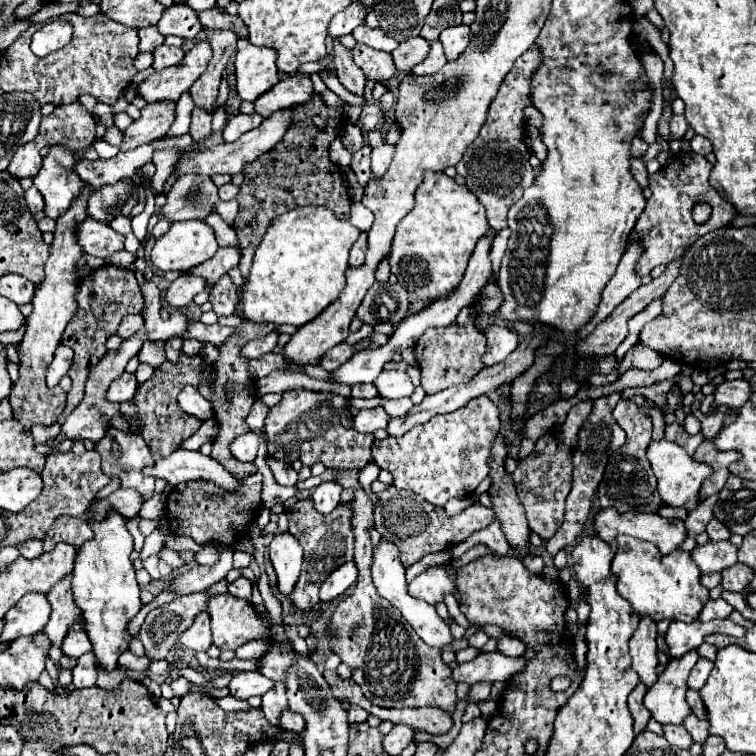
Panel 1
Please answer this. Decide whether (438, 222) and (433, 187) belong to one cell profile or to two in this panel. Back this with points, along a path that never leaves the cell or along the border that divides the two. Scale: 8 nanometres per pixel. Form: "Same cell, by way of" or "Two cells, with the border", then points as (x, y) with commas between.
Same cell, by way of (433, 205)

